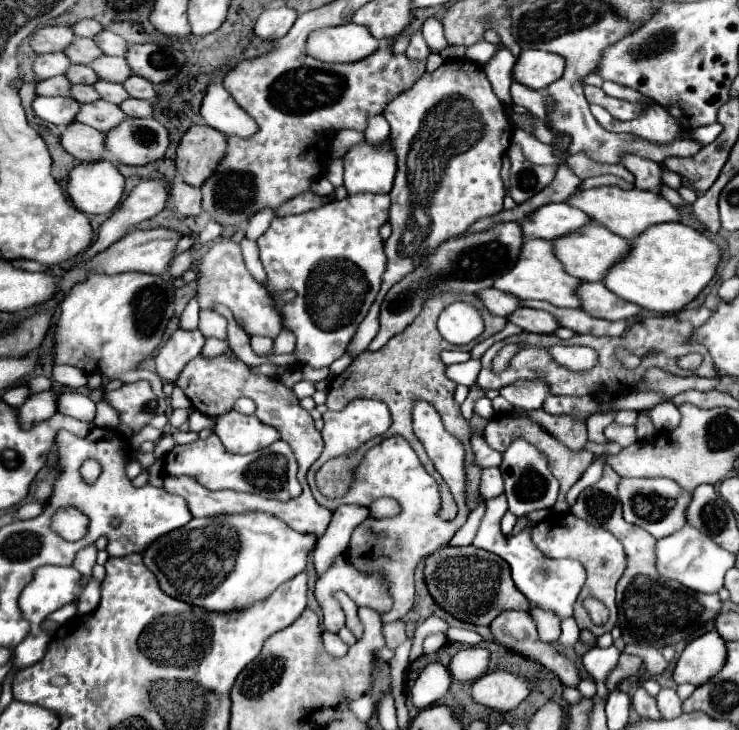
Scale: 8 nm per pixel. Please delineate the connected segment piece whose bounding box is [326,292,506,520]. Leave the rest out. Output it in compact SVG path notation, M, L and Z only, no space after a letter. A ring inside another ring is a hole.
M440 292L440 294L434 294L432 298L428 298L424 302L424 308L422 312L418 314L418 318L408 326L408 330L402 330L400 334L392 336L388 340L386 346L382 346L378 352L362 352L340 376L332 378L330 382L330 392L328 392L328 410L342 410L350 400L356 400L356 398L372 398L372 400L380 400L384 404L388 404L390 408L390 414L392 414L392 426L388 428L388 432L382 436L382 438L390 438L390 436L402 436L412 448L414 452L418 454L420 462L424 464L424 468L436 478L440 480L440 488L442 488L442 502L440 509L440 516L444 520L454 520L458 513L458 507L449 487L444 478L436 472L434 464L430 462L429 457L422 444L416 440L414 432L412 432L412 406L416 400L426 400L430 404L434 404L438 408L438 414L444 422L444 427L450 434L454 434L456 438L462 438L462 444L465 449L465 464L466 474L468 474L468 486L466 486L466 502L468 502L468 508L474 510L478 504L484 502L482 494L480 494L480 477L482 468L475 464L474 455L472 452L472 446L470 438L472 438L472 430L470 430L470 424L464 420L462 412L460 412L460 406L454 402L454 390L456 390L456 384L452 380L448 380L444 376L444 364L440 360L440 352L442 350L448 350L448 348L456 348L452 346L450 342L446 342L444 338L440 338L438 330L436 330L436 320L440 316L440 312L450 306L452 302L472 302L476 308L480 308L482 312L482 318L486 322L486 330L480 334L480 338L476 338L474 342L470 342L468 346L460 346L460 350L472 350L478 342L490 338L492 334L500 332L506 324L504 318L500 316L494 316L490 314L482 300L476 296L476 294L466 294L466 292Z

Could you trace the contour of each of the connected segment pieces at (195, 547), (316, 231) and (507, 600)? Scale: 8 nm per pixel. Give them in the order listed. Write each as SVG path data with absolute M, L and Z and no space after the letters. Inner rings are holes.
M244 512L244 514L220 514L210 518L194 518L186 526L168 532L158 538L142 556L144 564L156 574L160 588L186 604L206 608L208 612L232 614L252 604L264 602L280 584L288 582L296 574L304 572L308 554L312 552L316 538L300 534L286 526L280 518L268 512Z
M350 194L344 200L332 200L320 208L296 216L276 216L270 228L258 238L260 260L266 270L264 286L274 302L276 312L282 318L282 326L296 334L294 356L300 364L324 368L346 352L352 334L368 314L368 308L380 290L380 280L386 270L386 254L378 230L388 222L388 212L388 194ZM286 290L296 292L296 298L292 302L282 302L276 298L276 294Z
M444 546L436 550L426 558L424 578L436 604L462 622L490 626L502 610L528 610L530 606L528 598L516 590L508 562L476 546Z

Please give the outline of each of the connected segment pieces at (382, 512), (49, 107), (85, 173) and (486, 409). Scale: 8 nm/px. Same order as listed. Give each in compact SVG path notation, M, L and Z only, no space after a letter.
M382 498L382 500L376 500L372 506L370 506L370 512L372 512L372 516L394 516L394 514L398 514L398 504L396 502L392 502L390 498Z
M38 96L32 104L34 112L46 120L52 122L56 126L68 126L76 120L76 114L80 112L80 104L74 98L46 98L46 96Z
M108 160L78 164L70 172L66 192L74 206L86 214L112 214L122 202L124 176Z
M480 398L480 400L474 404L474 412L486 420L492 419L495 416L492 400L488 400L488 398Z

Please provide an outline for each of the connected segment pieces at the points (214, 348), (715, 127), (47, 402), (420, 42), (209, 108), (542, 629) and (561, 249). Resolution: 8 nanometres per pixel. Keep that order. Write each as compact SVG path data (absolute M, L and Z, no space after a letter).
M208 338L204 348L202 348L202 356L204 358L216 358L216 356L222 356L230 350L228 342L226 340L216 340L216 338Z
M710 124L710 126L702 126L702 128L696 128L694 134L696 134L696 140L698 142L704 142L704 144L710 144L712 140L718 138L718 134L722 132L722 124Z
M56 390L30 396L20 408L18 408L18 422L24 430L30 430L36 422L44 422L50 416L56 414Z
M418 30L414 36L411 36L410 44L405 54L412 60L423 60L430 55L430 50L422 36L421 30Z
M222 84L208 86L200 114L208 126L220 130L226 136L232 134L250 138L258 130L258 124L252 120L252 116L236 104L236 100Z
M532 606L528 612L534 618L538 626L538 634L544 642L556 642L560 638L560 618L556 618L554 612L538 606Z
M600 224L588 226L588 230L580 230L580 234L572 234L572 238L560 238L560 242L552 242L552 244L556 244L556 256L560 258L560 262L564 262L564 268L568 268L568 274L586 282L602 282L608 270L616 262L622 262L632 248L630 240L616 236L614 232L610 232Z

